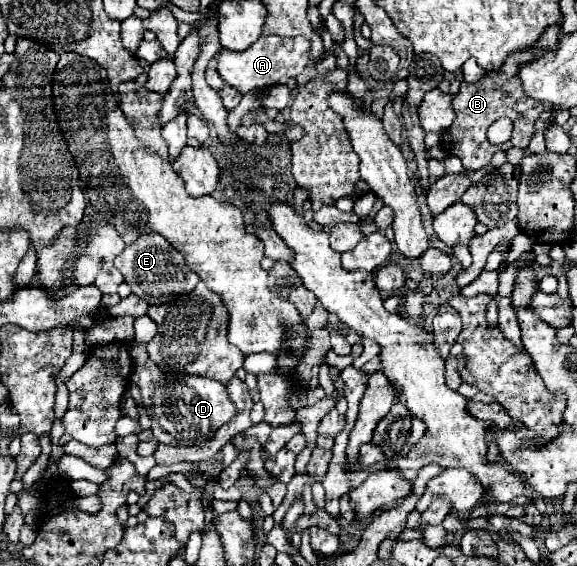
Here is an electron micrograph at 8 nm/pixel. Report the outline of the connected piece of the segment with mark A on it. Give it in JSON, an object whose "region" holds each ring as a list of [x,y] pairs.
{"region":[[[261,35],[249,49],[235,53],[235,51],[219,51],[217,55],[217,71],[221,79],[235,87],[241,95],[249,91],[261,91],[267,87],[273,87],[289,77],[297,77],[295,71],[301,71],[309,65],[309,49],[311,43],[305,37],[297,39],[283,39],[275,35]]]}

